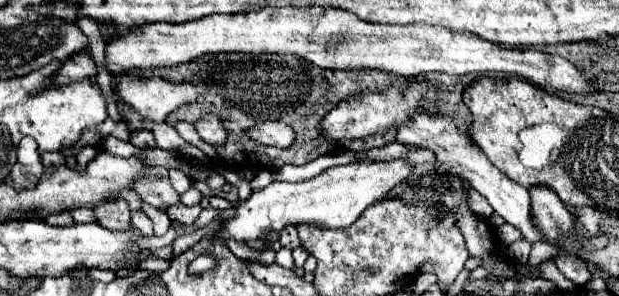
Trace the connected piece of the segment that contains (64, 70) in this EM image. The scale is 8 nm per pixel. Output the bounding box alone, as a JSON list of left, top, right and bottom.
[46,51,98,87]

